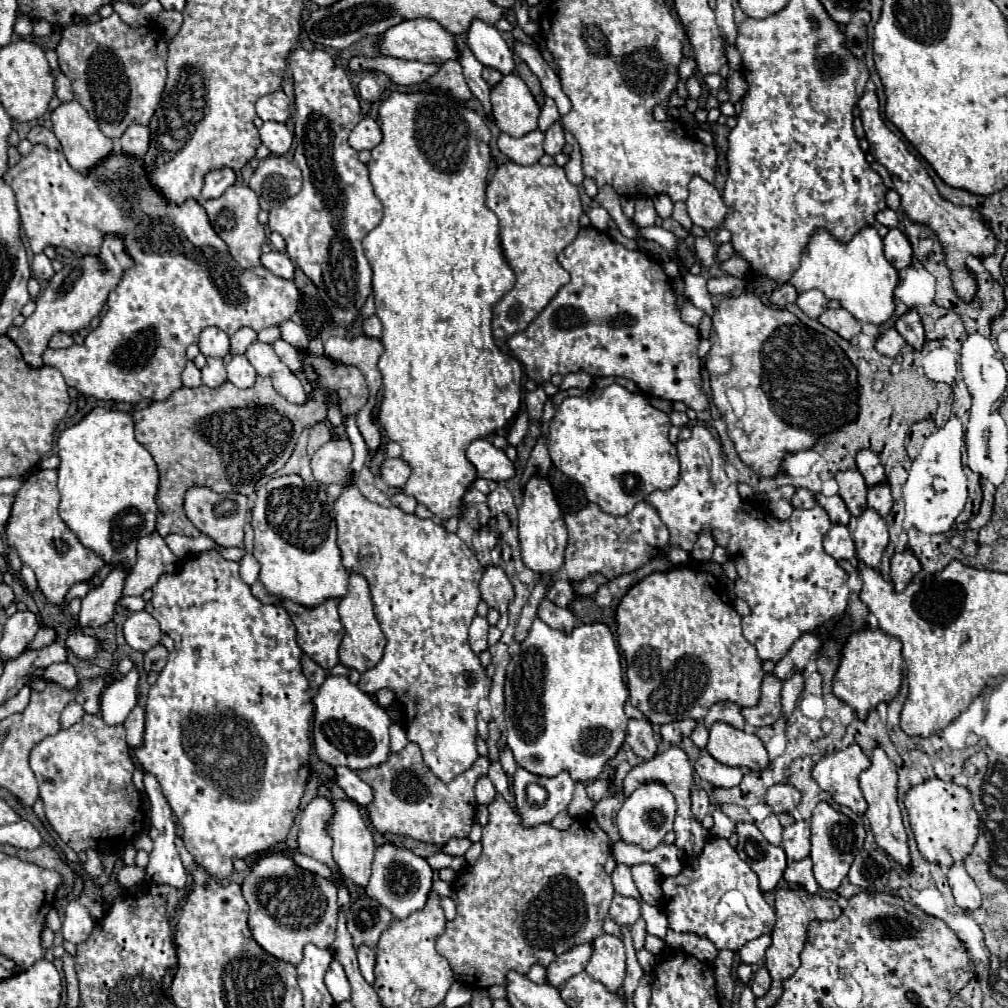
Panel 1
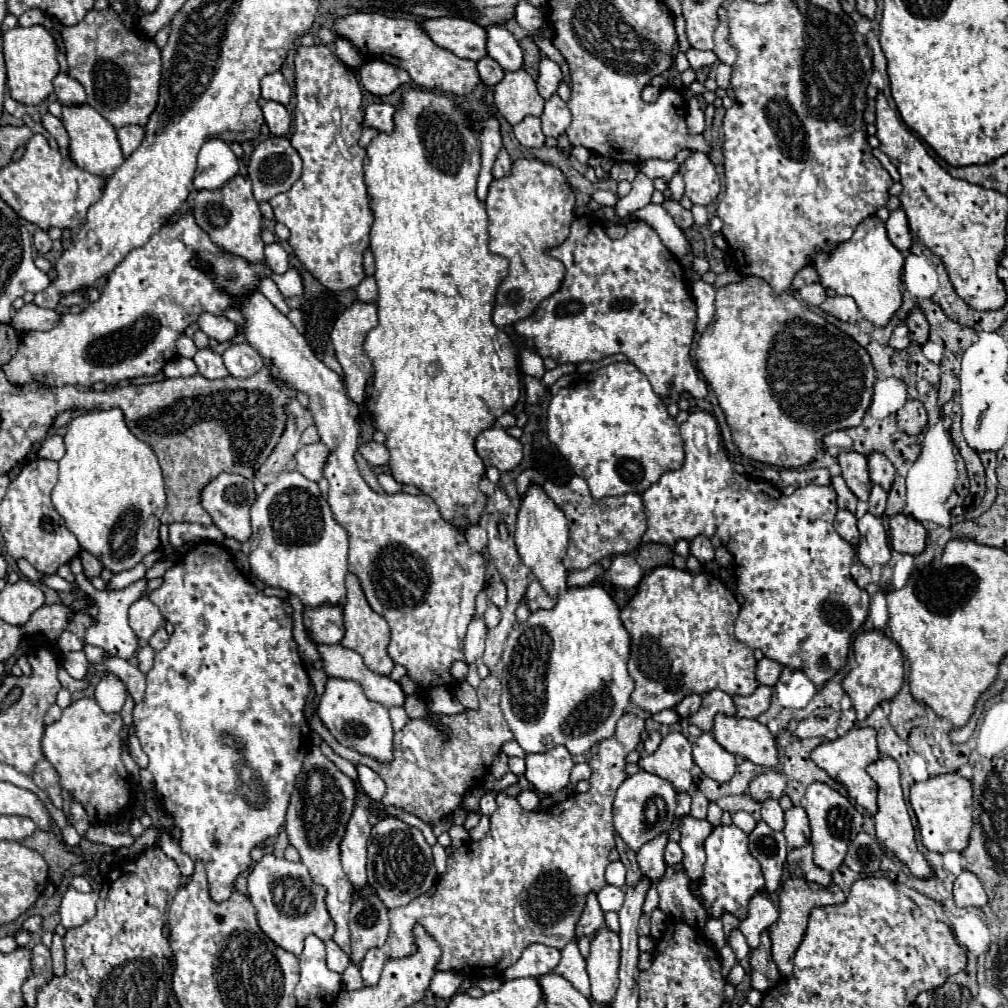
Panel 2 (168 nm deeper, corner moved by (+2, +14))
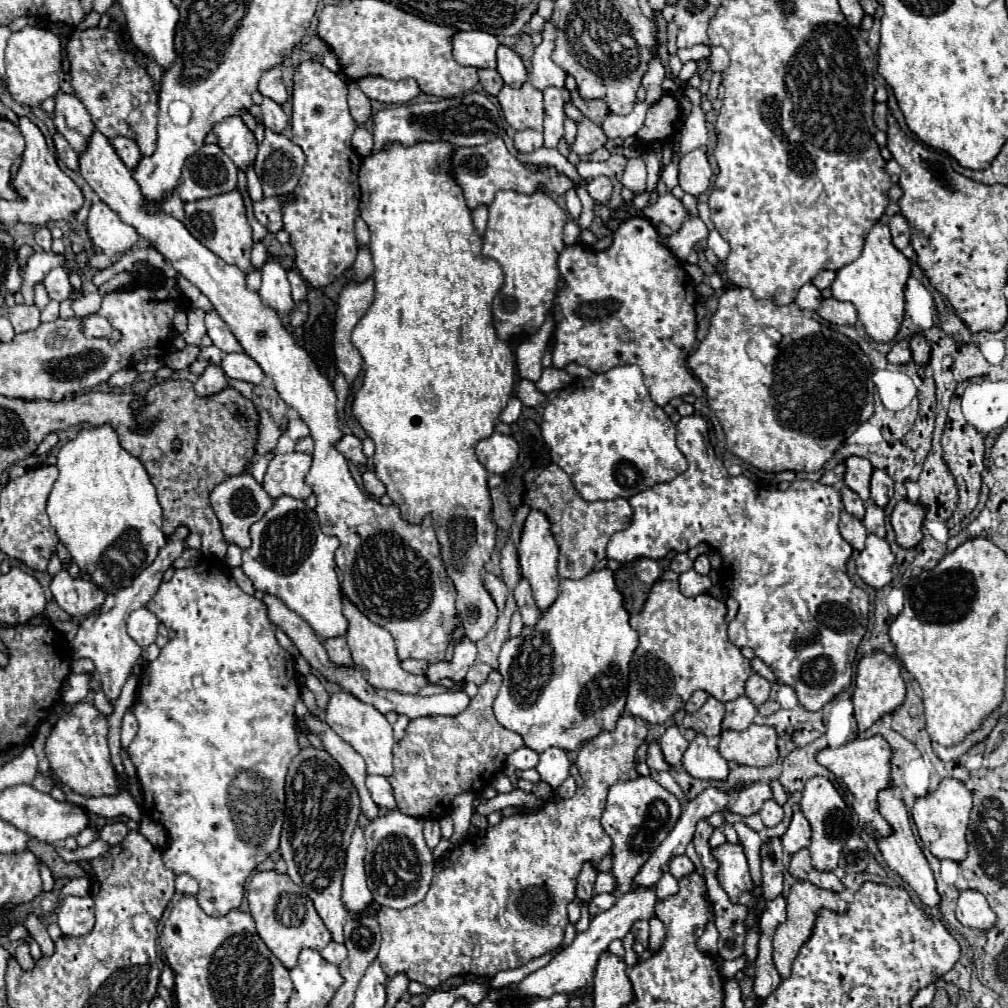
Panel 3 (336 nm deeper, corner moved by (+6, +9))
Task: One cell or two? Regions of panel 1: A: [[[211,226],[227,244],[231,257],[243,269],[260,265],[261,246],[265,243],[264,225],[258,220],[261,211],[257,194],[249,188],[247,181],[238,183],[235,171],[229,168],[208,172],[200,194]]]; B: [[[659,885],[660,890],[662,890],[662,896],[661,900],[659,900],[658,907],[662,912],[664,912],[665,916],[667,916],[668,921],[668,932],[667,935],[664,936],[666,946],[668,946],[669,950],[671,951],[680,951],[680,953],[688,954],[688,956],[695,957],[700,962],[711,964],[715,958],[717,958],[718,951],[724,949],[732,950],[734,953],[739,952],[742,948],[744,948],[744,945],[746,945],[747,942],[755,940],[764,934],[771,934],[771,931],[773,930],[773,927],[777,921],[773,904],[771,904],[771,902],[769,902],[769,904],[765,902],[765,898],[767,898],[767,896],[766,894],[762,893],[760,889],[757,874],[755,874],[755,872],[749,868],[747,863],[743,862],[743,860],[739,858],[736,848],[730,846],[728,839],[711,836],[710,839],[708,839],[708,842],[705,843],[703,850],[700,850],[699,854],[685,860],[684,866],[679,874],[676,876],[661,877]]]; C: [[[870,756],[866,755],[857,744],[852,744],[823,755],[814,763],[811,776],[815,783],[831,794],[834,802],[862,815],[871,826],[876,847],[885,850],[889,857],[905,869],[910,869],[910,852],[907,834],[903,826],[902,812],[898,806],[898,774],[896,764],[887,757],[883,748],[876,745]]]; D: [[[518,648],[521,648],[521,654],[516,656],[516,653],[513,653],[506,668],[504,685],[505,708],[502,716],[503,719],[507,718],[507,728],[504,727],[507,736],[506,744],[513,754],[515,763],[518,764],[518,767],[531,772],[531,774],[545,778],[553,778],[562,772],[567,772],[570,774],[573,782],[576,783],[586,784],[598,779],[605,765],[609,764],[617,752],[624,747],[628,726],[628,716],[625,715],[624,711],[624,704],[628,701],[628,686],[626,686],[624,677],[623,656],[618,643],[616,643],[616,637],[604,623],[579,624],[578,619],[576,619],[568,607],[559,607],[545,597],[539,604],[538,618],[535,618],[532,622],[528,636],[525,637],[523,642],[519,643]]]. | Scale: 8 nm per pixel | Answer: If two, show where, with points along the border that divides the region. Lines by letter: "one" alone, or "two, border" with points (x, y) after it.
A: two, border (236, 183), (231, 184), (217, 197), (206, 199), (203, 202)
B: two, border (668, 929), (673, 929), (677, 932), (696, 933), (706, 937), (717, 951)
C: two, border (869, 756), (870, 764), (858, 776), (858, 786), (866, 802), (866, 808), (862, 815)
D: two, border (538, 617), (550, 627), (565, 633), (570, 632), (578, 623)

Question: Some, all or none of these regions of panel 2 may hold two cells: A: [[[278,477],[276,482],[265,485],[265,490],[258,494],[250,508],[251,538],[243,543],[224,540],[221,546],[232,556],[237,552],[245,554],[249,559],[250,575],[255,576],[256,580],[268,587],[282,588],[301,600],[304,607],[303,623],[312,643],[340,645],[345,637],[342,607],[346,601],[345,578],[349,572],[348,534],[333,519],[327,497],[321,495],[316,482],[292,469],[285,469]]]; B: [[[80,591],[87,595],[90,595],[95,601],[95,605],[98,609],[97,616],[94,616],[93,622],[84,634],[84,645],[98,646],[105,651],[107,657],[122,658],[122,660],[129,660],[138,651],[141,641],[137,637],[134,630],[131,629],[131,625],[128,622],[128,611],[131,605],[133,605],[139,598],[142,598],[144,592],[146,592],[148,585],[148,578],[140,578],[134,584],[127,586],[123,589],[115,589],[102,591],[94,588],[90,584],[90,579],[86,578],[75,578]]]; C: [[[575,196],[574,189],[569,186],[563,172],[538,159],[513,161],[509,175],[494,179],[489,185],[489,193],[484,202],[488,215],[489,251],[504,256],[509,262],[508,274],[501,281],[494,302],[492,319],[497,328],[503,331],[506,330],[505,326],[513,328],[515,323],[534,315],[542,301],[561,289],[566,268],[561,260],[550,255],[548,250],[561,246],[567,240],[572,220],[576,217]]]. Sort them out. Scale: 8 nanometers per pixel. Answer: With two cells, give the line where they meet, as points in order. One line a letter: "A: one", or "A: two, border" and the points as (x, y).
A: two, border (304, 607), (317, 607), (325, 603), (341, 607)
B: one
C: one

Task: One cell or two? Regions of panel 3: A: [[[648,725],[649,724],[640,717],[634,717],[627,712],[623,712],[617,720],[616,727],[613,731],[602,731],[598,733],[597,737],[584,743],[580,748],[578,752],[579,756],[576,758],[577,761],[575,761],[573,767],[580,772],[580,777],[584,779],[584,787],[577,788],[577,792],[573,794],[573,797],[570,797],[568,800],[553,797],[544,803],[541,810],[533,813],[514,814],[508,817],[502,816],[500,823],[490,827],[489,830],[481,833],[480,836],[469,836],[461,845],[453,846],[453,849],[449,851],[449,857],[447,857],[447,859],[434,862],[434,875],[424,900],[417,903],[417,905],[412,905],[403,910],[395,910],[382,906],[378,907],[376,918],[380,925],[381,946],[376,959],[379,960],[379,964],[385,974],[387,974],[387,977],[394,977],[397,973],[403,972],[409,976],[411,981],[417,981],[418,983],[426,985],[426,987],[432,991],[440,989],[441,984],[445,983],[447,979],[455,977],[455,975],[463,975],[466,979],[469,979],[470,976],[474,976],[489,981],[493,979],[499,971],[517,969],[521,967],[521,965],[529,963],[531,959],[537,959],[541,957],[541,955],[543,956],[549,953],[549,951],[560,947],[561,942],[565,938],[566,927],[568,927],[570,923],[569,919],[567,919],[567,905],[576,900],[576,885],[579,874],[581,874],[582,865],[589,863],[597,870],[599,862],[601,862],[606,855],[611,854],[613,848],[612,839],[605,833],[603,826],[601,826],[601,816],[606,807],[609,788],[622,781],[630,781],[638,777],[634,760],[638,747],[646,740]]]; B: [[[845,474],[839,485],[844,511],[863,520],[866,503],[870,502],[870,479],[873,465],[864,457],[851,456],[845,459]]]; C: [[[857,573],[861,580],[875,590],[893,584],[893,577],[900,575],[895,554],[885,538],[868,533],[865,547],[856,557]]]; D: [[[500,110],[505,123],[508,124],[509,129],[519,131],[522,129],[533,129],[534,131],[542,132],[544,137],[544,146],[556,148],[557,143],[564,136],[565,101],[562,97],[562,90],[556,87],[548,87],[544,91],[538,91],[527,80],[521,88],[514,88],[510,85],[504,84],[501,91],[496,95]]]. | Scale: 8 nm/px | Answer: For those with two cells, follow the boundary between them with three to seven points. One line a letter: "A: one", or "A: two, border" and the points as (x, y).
A: one
B: two, border (841, 484), (848, 486), (865, 503)
C: one
D: two, border (542, 91), (543, 111), (542, 131)

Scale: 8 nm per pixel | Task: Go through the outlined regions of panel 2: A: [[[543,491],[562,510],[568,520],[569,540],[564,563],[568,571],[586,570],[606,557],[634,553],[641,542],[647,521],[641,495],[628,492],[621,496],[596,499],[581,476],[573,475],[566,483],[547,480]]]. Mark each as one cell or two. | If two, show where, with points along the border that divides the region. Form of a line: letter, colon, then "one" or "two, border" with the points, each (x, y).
A: one

